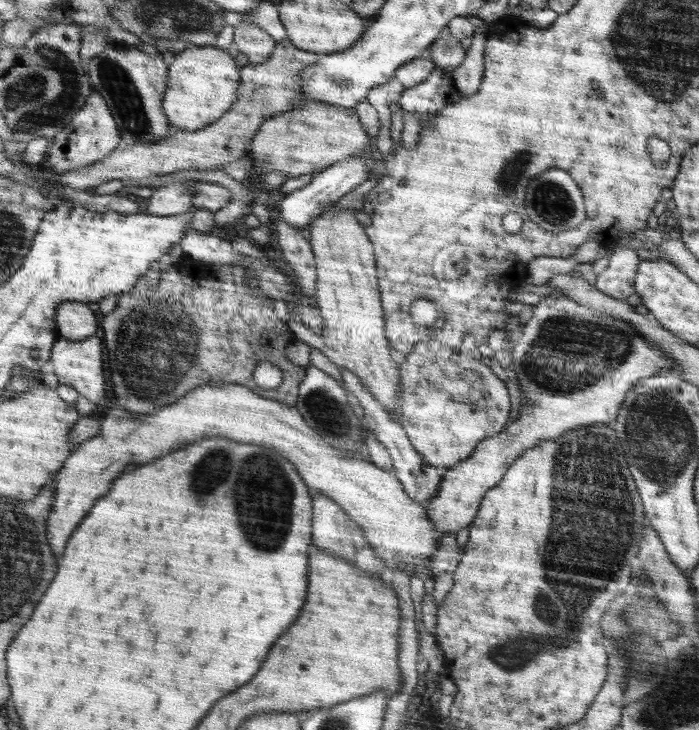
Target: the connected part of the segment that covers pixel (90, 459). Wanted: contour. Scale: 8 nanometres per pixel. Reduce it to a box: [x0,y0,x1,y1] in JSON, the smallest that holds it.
[47,383,442,582]

